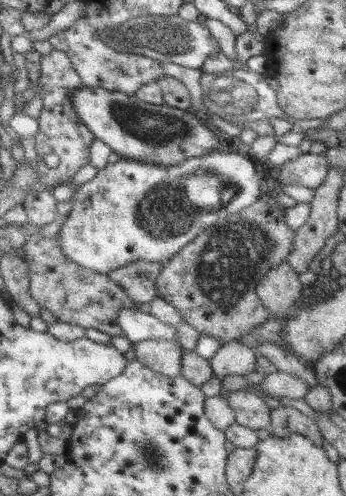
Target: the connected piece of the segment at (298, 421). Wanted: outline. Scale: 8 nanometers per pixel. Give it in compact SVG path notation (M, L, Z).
M280 405L270 409L269 430L278 437L286 437L289 433L299 433L310 438L317 446L324 445L324 437L318 429L316 421L291 406Z

